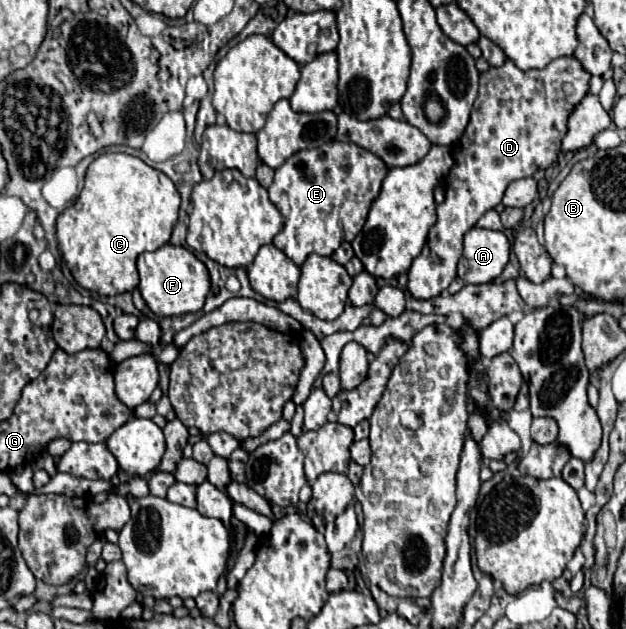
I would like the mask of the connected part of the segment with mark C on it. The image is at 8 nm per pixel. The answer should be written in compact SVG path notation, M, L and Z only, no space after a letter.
M127 153L99 155L87 169L85 185L77 201L69 205L57 219L57 243L75 281L81 287L95 291L103 297L133 291L139 285L139 275L135 267L137 257L145 251L155 251L165 243L169 243L169 237L177 223L179 203L181 197L173 181L165 173L145 165L139 157Z

